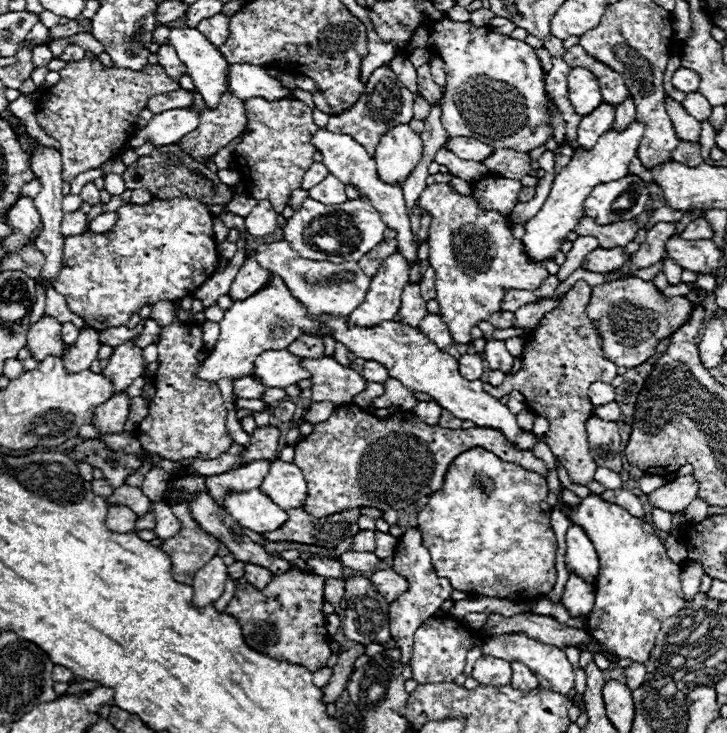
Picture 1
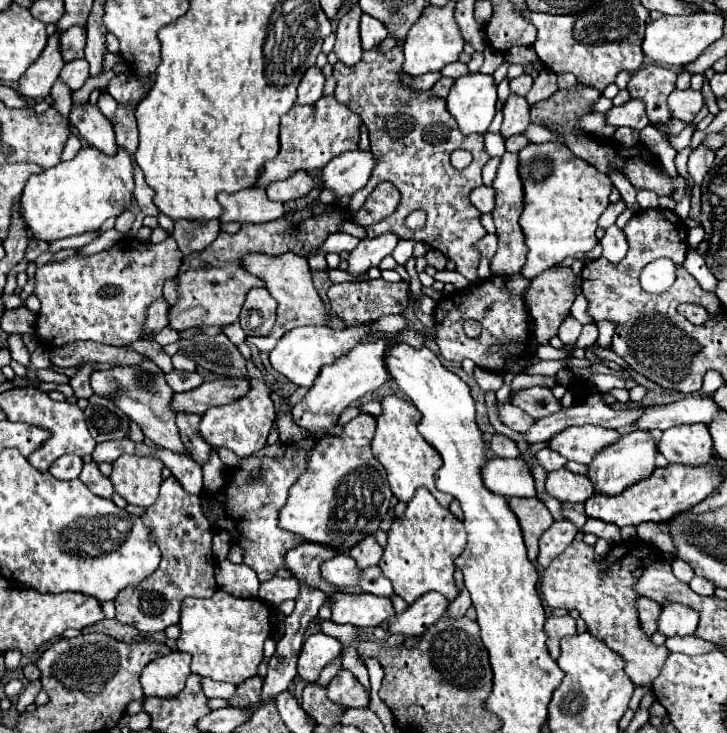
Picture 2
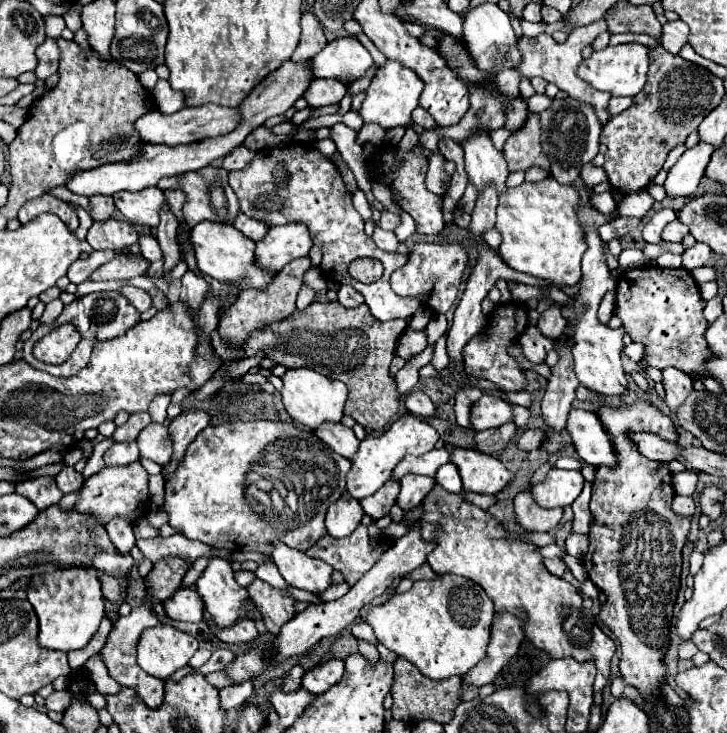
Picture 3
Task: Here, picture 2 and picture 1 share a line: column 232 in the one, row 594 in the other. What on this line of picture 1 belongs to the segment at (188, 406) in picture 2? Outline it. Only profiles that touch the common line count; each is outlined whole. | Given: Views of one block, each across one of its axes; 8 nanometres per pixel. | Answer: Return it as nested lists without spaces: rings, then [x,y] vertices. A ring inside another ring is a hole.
[[[392,568],[374,572],[370,580],[372,580],[372,584],[376,586],[376,590],[380,592],[380,596],[382,596],[386,602],[396,600],[396,596],[404,594],[406,588],[408,588],[406,580],[404,580],[400,574],[396,574]]]

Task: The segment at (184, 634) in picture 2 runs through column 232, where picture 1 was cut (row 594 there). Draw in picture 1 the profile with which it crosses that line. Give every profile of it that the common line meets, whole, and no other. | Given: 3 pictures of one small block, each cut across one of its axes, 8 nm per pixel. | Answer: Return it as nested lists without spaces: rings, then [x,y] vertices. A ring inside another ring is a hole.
[[[598,494],[584,498],[578,508],[570,510],[572,522],[584,528],[600,562],[596,600],[588,614],[588,634],[610,648],[618,658],[634,662],[648,660],[664,620],[684,608],[680,566],[666,556],[664,542],[648,522],[630,516],[624,508],[602,500]]]

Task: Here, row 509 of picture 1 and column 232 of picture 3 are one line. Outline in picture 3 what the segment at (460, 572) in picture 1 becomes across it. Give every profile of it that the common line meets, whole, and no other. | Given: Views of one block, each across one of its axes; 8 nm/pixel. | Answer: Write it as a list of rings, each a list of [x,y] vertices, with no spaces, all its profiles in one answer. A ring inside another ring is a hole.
[[[260,420],[260,422],[228,422],[222,426],[208,426],[204,428],[196,440],[188,446],[184,460],[180,462],[178,470],[166,480],[166,502],[164,502],[164,510],[170,516],[170,526],[180,530],[180,534],[184,534],[190,540],[198,540],[202,544],[208,546],[216,546],[216,548],[226,548],[230,552],[262,552],[262,554],[272,554],[272,542],[280,540],[290,548],[302,550],[306,552],[320,536],[324,536],[326,526],[324,526],[324,514],[328,510],[328,506],[338,500],[342,496],[342,492],[346,490],[346,474],[350,470],[350,460],[346,460],[344,456],[336,454],[332,448],[328,448],[328,444],[324,444],[314,432],[308,432],[304,428],[296,428],[292,424],[284,424],[284,422],[268,422],[268,420]]]

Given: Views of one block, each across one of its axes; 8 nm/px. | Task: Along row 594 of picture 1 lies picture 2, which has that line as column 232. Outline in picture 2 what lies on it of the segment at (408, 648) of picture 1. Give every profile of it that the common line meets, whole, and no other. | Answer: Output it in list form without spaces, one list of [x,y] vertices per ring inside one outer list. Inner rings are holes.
[[[250,378],[250,388],[244,396],[236,398],[232,404],[212,406],[202,416],[200,434],[210,446],[214,446],[214,448],[224,446],[224,448],[232,450],[234,454],[238,454],[240,458],[246,458],[252,452],[266,446],[266,438],[272,428],[274,416],[276,416],[276,412],[274,412],[274,404],[270,400],[270,388],[266,386],[266,382],[262,382],[258,378]]]

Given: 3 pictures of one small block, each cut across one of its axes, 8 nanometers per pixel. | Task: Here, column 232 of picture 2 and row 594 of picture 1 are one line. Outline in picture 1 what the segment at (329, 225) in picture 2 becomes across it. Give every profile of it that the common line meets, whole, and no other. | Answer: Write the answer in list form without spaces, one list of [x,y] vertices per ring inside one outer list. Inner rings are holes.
[[[290,568],[290,572],[282,576],[274,576],[266,590],[256,590],[250,584],[238,584],[234,598],[226,606],[226,614],[238,620],[242,628],[242,636],[246,644],[262,654],[268,654],[278,660],[286,660],[290,664],[298,664],[308,668],[310,672],[316,672],[318,668],[326,666],[330,658],[330,646],[328,646],[328,632],[326,632],[326,616],[322,614],[324,604],[324,580],[318,574],[304,574],[298,568]]]

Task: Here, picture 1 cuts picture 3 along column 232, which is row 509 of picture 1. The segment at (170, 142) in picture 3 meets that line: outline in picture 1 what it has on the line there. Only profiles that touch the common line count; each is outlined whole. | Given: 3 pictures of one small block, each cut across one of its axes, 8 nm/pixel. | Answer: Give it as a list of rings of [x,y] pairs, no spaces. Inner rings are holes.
[[[110,506],[108,514],[106,514],[106,526],[112,532],[118,534],[126,534],[126,532],[134,532],[134,522],[136,522],[136,514],[130,508],[124,506]]]

